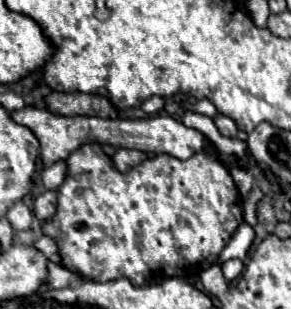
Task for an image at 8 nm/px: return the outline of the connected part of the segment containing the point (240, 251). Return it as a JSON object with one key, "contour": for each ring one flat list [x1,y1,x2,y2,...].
{"contour":[[241,223,239,229,235,231,235,235,231,237,229,245,221,251,217,263,221,265,221,263,225,263,225,261,229,261,229,259,245,259,245,255,249,253,253,241,255,241,255,231,253,231,253,227,247,225,247,223]]}

